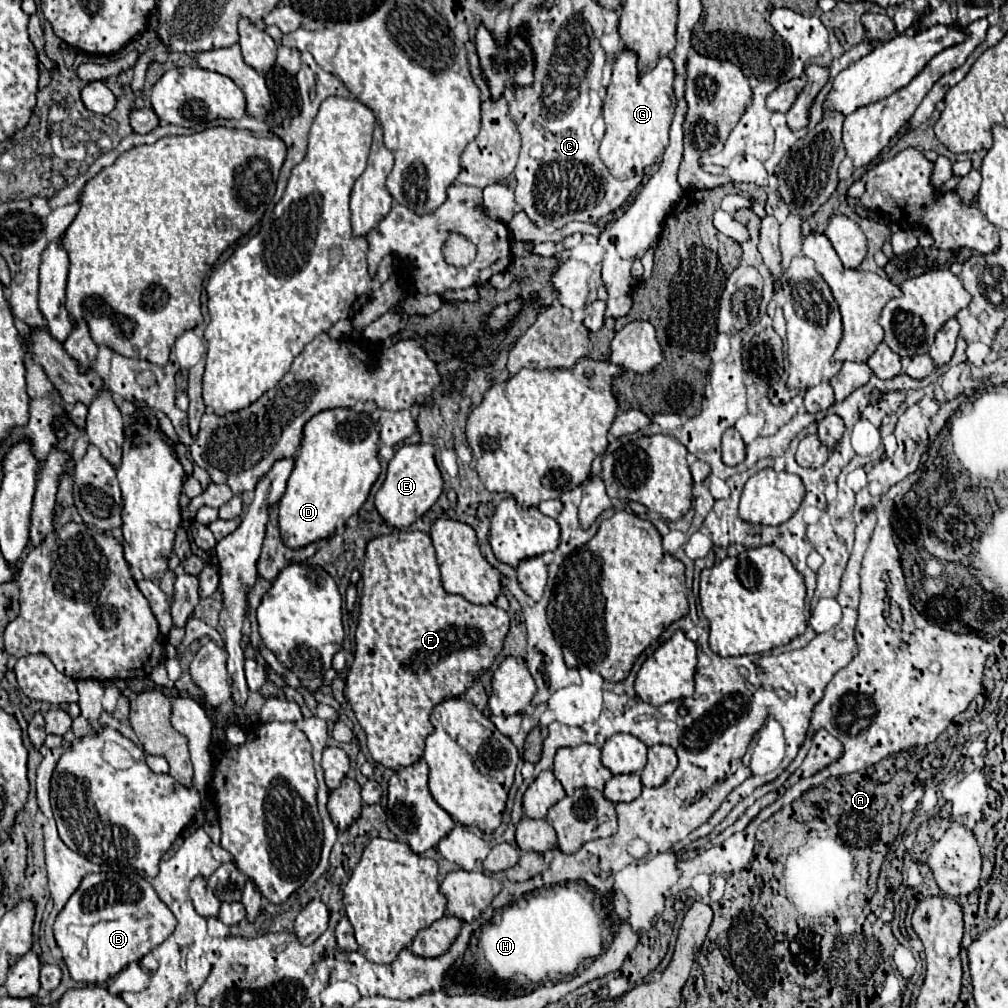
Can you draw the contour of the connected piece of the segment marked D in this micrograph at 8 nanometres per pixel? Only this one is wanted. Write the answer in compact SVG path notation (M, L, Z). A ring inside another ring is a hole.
M326 409L304 425L300 453L294 459L294 471L278 503L278 523L282 541L290 549L328 539L336 529L358 513L364 505L382 467L378 461L380 425L354 409Z

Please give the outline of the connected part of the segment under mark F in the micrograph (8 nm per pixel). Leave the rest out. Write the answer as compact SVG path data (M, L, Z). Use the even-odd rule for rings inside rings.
M392 531L390 535L382 535L374 541L370 541L366 547L362 581L364 581L364 591L362 591L362 599L360 599L360 619L358 619L358 629L356 629L356 651L354 651L354 661L352 661L350 671L348 671L348 679L346 679L346 697L348 697L348 703L354 711L354 715L356 715L356 721L366 731L366 745L368 745L368 751L374 757L374 761L378 761L390 769L400 769L400 767L412 765L414 761L418 761L422 757L424 741L432 733L432 723L430 723L432 707L444 699L460 697L474 683L478 673L486 671L492 665L494 657L502 649L502 641L508 633L510 617L504 609L500 609L492 603L490 605L474 605L460 595L446 593L442 587L442 581L440 581L440 571L438 571L438 563L436 563L430 535L420 533L420 531Z

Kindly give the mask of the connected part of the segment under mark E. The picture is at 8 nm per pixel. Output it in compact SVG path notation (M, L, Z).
M418 443L418 445L404 445L400 447L392 461L388 463L386 471L386 481L376 493L376 509L382 515L382 519L396 527L396 529L406 529L410 527L418 517L422 517L440 497L444 489L444 481L440 475L440 469L436 467L434 459L434 445L428 443Z

